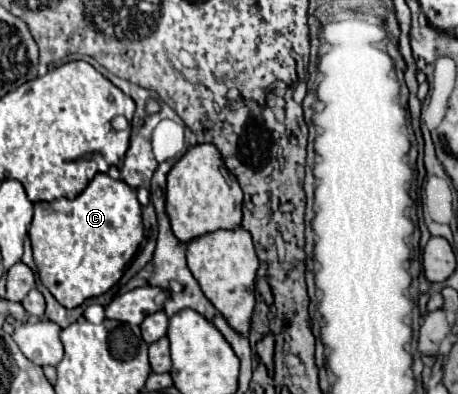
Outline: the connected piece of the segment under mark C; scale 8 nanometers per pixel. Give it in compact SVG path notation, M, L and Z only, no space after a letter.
M98 173L74 199L62 197L50 203L36 203L28 235L32 241L40 281L64 307L72 309L90 297L106 293L124 275L139 250L140 241L144 239L142 205L136 199L136 191L122 183L122 179L112 179L106 173Z

